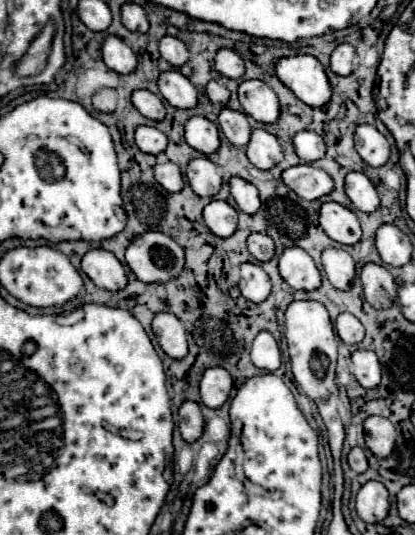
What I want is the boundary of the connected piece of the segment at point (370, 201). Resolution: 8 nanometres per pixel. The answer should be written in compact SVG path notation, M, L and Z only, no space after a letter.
M353 171L347 173L345 177L345 193L351 199L353 207L365 213L371 213L379 207L379 195L373 187L373 183L367 179L365 173L361 171Z

